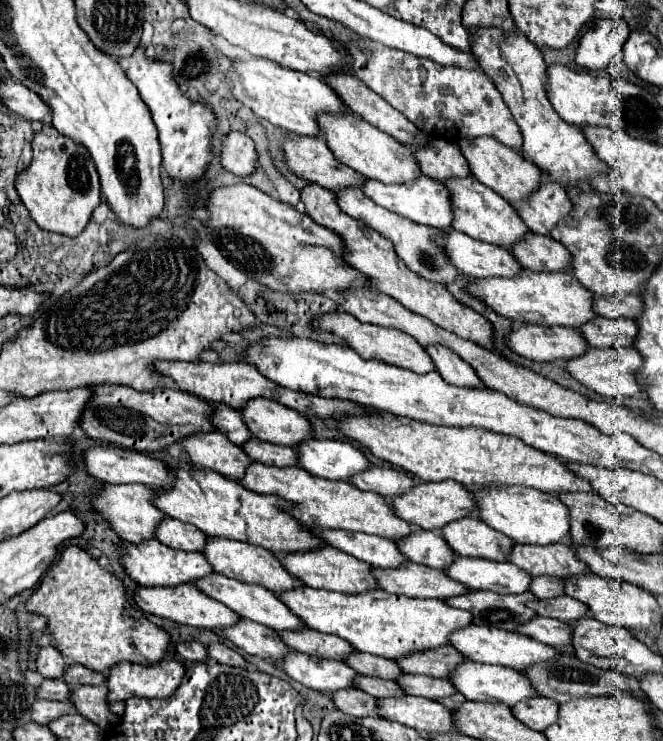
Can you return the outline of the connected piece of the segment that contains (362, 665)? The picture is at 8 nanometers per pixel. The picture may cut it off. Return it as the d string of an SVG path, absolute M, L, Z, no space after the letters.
M356 652L346 658L346 664L364 676L376 676L376 678L384 678L384 680L398 680L404 674L400 670L400 666L396 666L394 660L372 656L372 654Z

